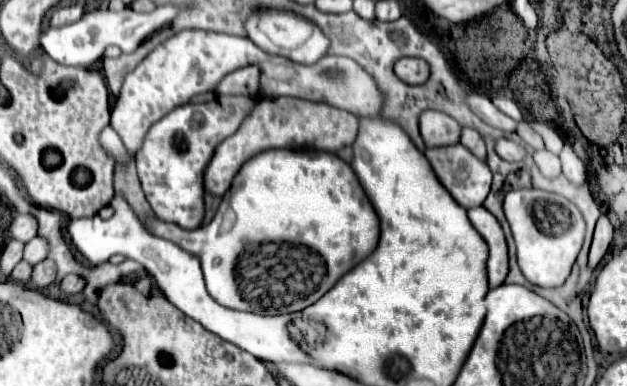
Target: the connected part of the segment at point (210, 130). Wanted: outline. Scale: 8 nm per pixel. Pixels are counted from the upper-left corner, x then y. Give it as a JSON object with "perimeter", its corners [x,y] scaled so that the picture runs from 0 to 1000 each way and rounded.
{"perimeter":[[[346,251],[317,272],[298,267],[279,277],[234,339],[215,412],[231,510],[254,567],[282,578],[292,593],[317,588],[324,567],[324,438],[346,370],[378,339],[404,272],[407,262],[391,251]]]}

